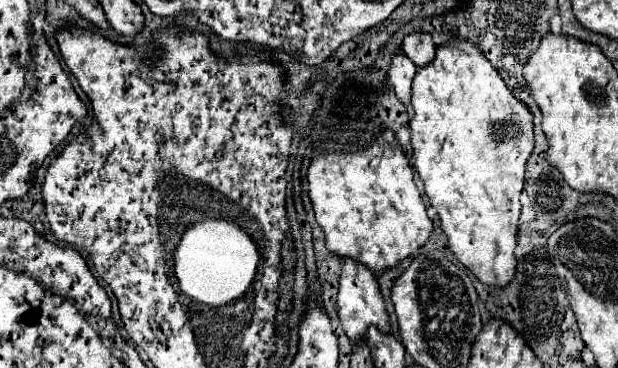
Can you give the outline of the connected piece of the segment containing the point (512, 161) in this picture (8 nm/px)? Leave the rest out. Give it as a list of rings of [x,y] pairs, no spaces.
[[[461,39],[437,47],[435,59],[417,71],[411,105],[415,109],[415,117],[409,123],[415,167],[423,179],[431,207],[437,209],[451,253],[481,283],[495,287],[509,285],[517,265],[513,251],[521,213],[519,195],[523,191],[525,163],[533,151],[533,115],[511,95],[505,81],[477,45]]]

